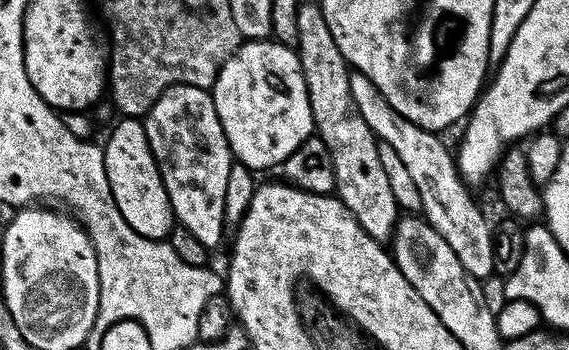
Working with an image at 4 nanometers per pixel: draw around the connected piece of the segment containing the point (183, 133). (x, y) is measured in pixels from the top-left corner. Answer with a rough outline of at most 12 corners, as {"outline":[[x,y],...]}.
{"outline":[[173,84],[145,123],[176,221],[223,240],[233,157],[210,91]]}

